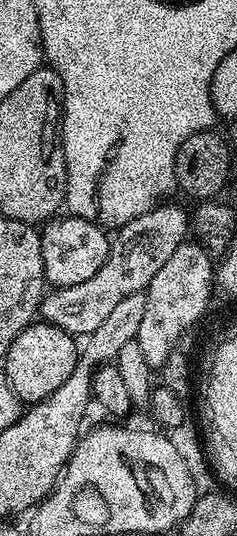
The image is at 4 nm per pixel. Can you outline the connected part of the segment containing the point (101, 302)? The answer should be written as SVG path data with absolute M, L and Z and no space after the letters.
M167 203L157 204L153 210L148 210L140 214L126 225L120 227L113 236L109 244L107 259L103 263L98 273L90 277L89 280L79 285L55 288L45 294L43 301L40 303L39 316L55 327L62 329L74 337L86 337L98 329L106 321L107 315L111 314L115 306L123 300L130 297L133 293L146 291L150 281L154 279L159 269L162 269L166 262L169 261L174 250L178 245L185 242L187 234L190 231L190 213L178 205L166 205Z

